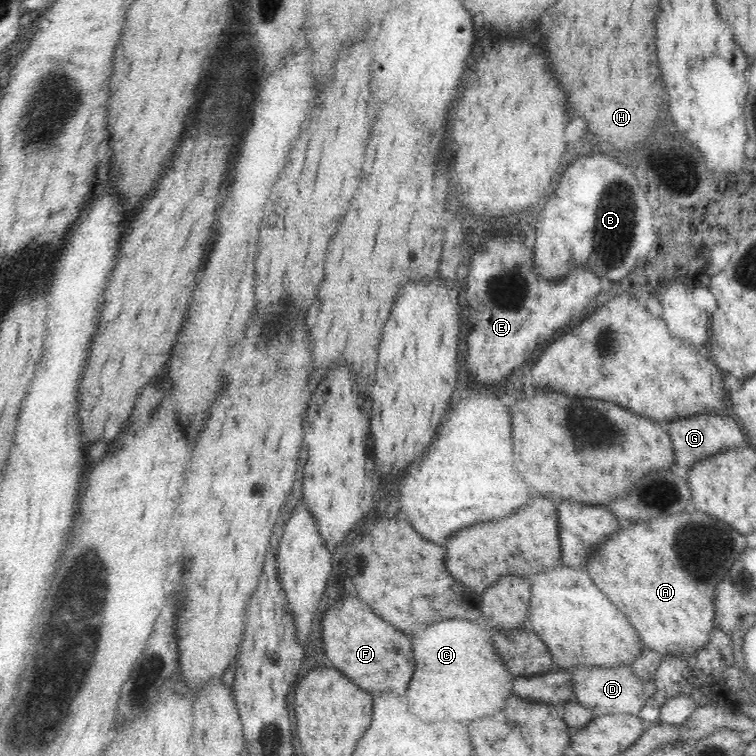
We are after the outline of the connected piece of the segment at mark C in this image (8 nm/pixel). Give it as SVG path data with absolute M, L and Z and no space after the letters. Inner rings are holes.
M453 618L437 622L410 638L416 668L406 698L418 718L476 720L492 716L506 704L506 696L512 694L514 675L500 658L489 633L489 629L482 630L476 622Z

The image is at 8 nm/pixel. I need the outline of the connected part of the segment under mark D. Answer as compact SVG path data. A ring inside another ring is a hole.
M581 665L571 671L571 682L576 702L589 708L596 717L602 715L644 715L651 707L650 698L645 694L644 681L633 674L630 665L616 665L606 668L602 665Z

